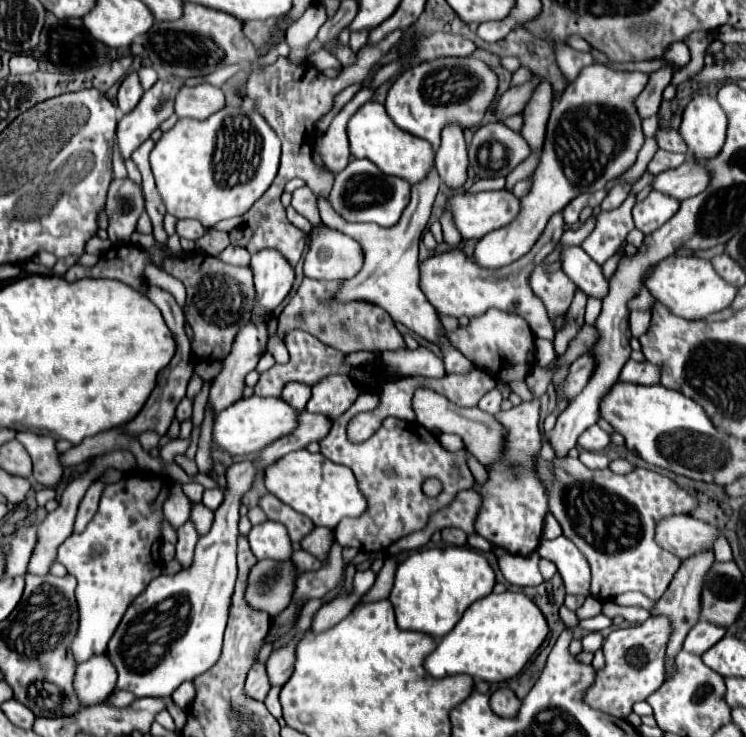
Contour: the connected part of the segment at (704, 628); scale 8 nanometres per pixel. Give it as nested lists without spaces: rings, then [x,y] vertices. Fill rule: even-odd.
[[[699,621],[687,635],[683,649],[693,653],[693,655],[703,655],[707,649],[711,649],[719,639],[723,639],[725,629],[717,627],[707,621]]]

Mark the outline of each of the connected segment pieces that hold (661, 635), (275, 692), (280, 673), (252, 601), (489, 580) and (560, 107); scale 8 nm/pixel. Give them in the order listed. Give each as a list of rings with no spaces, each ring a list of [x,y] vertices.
[[[649,617],[641,625],[611,631],[603,643],[607,665],[603,671],[597,671],[595,685],[585,695],[587,705],[617,719],[627,719],[633,703],[645,701],[665,681],[663,661],[665,661],[669,631],[671,627],[665,617]]]
[[[271,687],[271,691],[269,691],[269,693],[267,693],[267,697],[265,697],[265,705],[267,705],[267,709],[269,709],[269,711],[271,711],[271,715],[273,715],[273,717],[277,717],[277,719],[281,719],[279,691],[281,691],[281,687]]]
[[[299,631],[287,645],[275,649],[271,653],[271,657],[267,659],[267,673],[271,679],[271,685],[285,685],[285,681],[289,681],[291,673],[293,673],[293,645],[297,645],[297,641],[305,635],[307,631]]]
[[[263,559],[249,573],[247,603],[255,609],[277,617],[291,603],[295,583],[295,567],[291,561],[271,561]]]
[[[433,547],[409,555],[395,573],[395,585],[389,601],[395,607],[397,625],[409,631],[421,631],[435,639],[445,637],[465,609],[493,591],[495,573],[487,559],[469,547]]]
[[[589,65],[579,73],[579,77],[571,85],[567,85],[565,93],[551,109],[551,117],[547,123],[547,135],[543,143],[543,155],[531,177],[529,193],[523,199],[519,199],[521,203],[519,217],[511,221],[509,225],[485,235],[475,247],[475,261],[481,267],[497,269],[497,267],[505,267],[521,259],[535,245],[537,237],[541,237],[553,213],[563,211],[563,207],[577,195],[595,193],[599,189],[605,189],[609,181],[619,179],[625,173],[625,169],[633,167],[633,161],[637,159],[637,153],[645,141],[643,129],[641,129],[643,119],[633,107],[633,101],[637,93],[641,93],[641,89],[647,85],[647,79],[649,75],[641,71],[613,71],[605,65]]]

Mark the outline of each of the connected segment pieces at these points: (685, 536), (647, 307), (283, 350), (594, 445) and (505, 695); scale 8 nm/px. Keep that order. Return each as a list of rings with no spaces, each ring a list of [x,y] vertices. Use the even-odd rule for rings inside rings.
[[[673,515],[657,521],[655,541],[661,549],[687,559],[703,549],[711,549],[719,529],[689,515]]]
[[[645,287],[641,289],[639,297],[631,301],[631,309],[639,309],[639,311],[651,311],[651,309],[653,309],[653,305],[655,305],[653,295],[651,295],[651,293],[649,293]]]
[[[277,333],[268,339],[267,351],[272,354],[278,364],[285,364],[289,361],[289,352]]]
[[[591,425],[581,433],[577,445],[587,451],[603,451],[609,445],[609,433],[605,433],[599,425]]]
[[[507,687],[495,691],[491,695],[491,709],[499,715],[499,717],[515,717],[517,709],[521,707],[521,701],[515,697],[515,693]]]

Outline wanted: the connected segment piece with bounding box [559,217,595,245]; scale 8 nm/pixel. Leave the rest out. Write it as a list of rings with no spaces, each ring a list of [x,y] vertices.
[[[591,217],[585,225],[581,225],[577,229],[567,229],[559,241],[561,241],[561,245],[581,245],[583,239],[593,231],[593,227],[595,227],[595,219]]]

